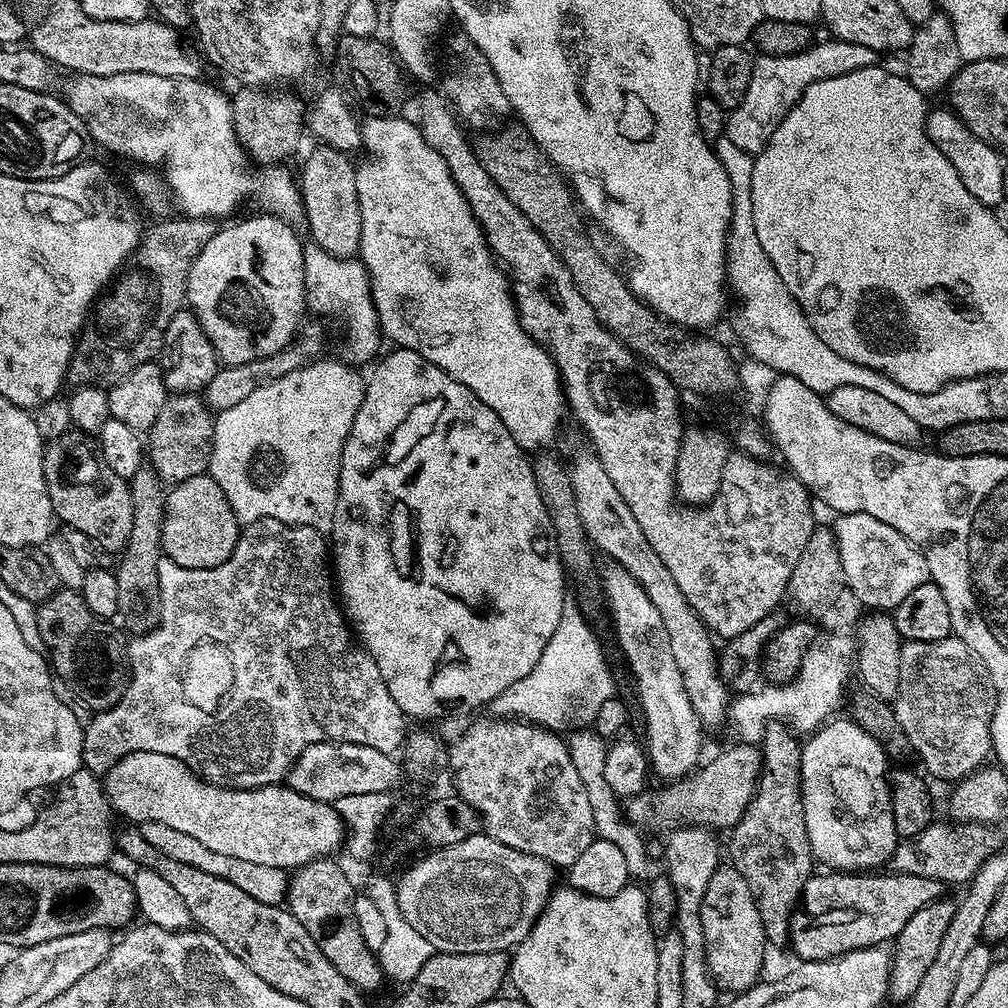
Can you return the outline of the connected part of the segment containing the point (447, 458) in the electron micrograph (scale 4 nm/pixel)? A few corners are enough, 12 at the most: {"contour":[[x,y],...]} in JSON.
{"contour":[[401,347],[330,564],[405,717],[480,708],[566,573],[532,460]]}

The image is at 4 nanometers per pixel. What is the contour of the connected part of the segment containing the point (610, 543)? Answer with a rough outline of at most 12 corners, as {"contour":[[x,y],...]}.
{"contour":[[591,450],[568,477],[589,540],[662,614],[701,725],[730,716],[713,633]]}

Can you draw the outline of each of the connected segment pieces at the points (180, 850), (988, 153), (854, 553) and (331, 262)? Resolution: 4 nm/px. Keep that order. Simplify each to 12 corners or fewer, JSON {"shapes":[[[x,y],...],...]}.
{"shapes":[[[142,822],[162,854],[234,882],[267,904],[285,903],[289,873],[218,854],[198,838]],[[951,107],[924,129],[962,186],[990,209],[1006,200],[1005,161]],[[846,512],[834,524],[844,582],[865,609],[894,610],[929,583],[894,526]],[[304,249],[309,313],[340,320],[339,355],[381,351],[372,284],[359,259]]]}

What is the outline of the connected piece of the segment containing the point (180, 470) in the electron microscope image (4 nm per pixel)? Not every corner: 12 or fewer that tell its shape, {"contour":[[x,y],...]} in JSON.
{"contour":[[169,395],[146,452],[171,486],[208,472],[214,416]]}

